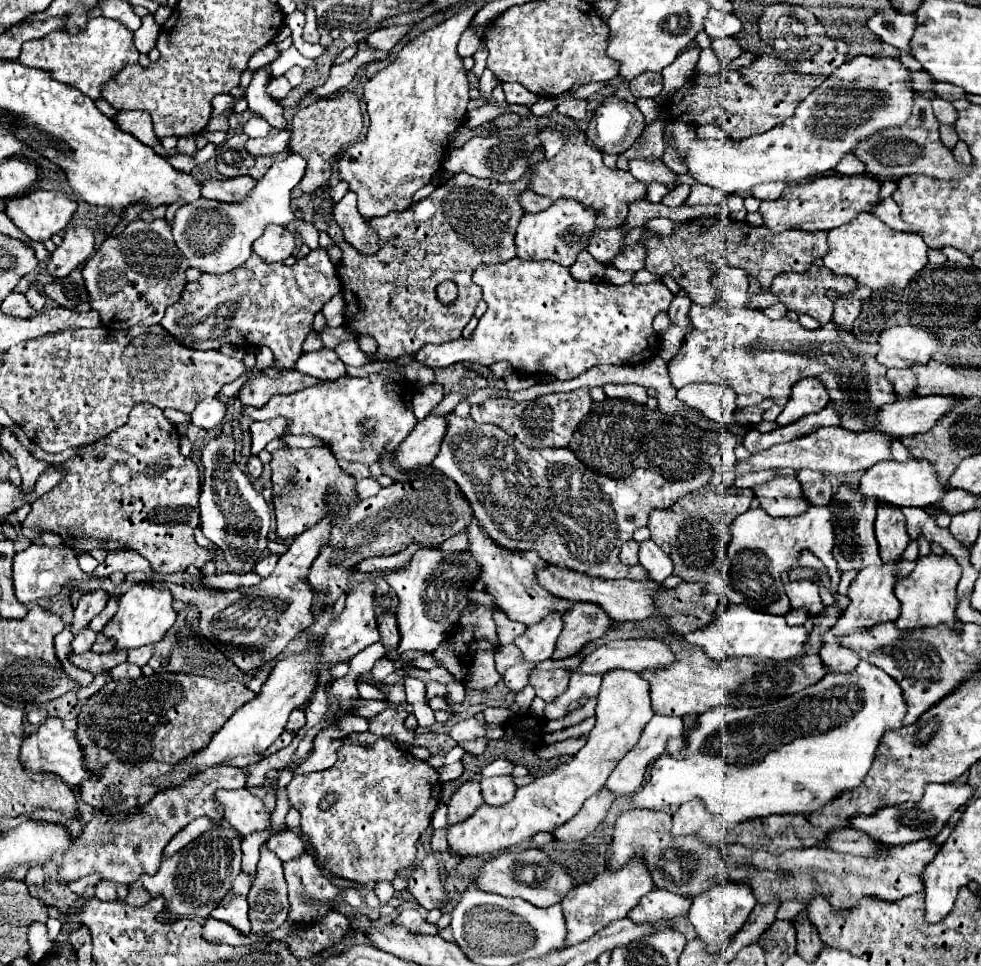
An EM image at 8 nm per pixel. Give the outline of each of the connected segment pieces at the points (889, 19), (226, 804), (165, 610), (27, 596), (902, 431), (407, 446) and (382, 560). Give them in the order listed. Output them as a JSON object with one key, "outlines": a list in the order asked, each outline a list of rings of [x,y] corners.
{"outlines":[[[[898,10],[876,12],[868,18],[868,28],[882,42],[910,52],[908,42],[912,38],[912,30],[916,28],[916,18],[912,14],[902,14]]],[[[216,790],[214,800],[224,808],[224,820],[236,828],[242,836],[254,830],[264,830],[270,826],[270,812],[266,812],[260,798],[252,796],[248,790]]],[[[134,582],[128,592],[120,598],[120,608],[114,614],[114,618],[104,626],[104,634],[108,638],[116,640],[116,648],[138,648],[144,644],[154,644],[158,642],[176,622],[178,612],[172,606],[174,596],[166,588],[156,588],[150,586],[148,582]]],[[[30,544],[26,550],[16,552],[14,556],[14,588],[16,588],[16,598],[22,604],[34,602],[38,598],[54,596],[62,590],[62,586],[70,586],[74,578],[82,580],[86,574],[78,568],[78,558],[74,556],[72,550],[56,550],[48,546],[36,546]]],[[[920,396],[896,400],[876,412],[874,432],[888,432],[888,436],[916,436],[928,432],[952,406],[954,396]]],[[[428,414],[414,426],[414,432],[400,444],[396,452],[396,462],[404,472],[414,472],[422,466],[432,464],[432,460],[440,452],[440,444],[446,432],[446,414],[432,416]]],[[[410,544],[408,548],[404,548],[404,552],[398,554],[390,554],[390,556],[378,556],[378,558],[368,558],[358,562],[356,572],[392,572],[398,568],[404,568],[408,564],[408,560],[412,560],[412,556],[420,550],[420,548],[436,548],[436,546],[426,546],[426,544]]]]}

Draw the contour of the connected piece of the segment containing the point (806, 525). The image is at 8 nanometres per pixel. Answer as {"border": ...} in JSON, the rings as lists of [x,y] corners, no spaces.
{"border":[[[810,506],[808,512],[804,512],[800,516],[792,516],[792,518],[772,518],[762,508],[750,508],[748,512],[740,514],[732,524],[732,540],[730,540],[728,556],[726,556],[728,566],[722,566],[722,570],[718,572],[718,578],[716,578],[716,582],[712,582],[712,586],[716,588],[716,594],[724,596],[730,604],[748,604],[750,608],[756,608],[756,610],[762,610],[768,614],[786,614],[790,610],[790,602],[788,602],[788,596],[784,594],[784,584],[782,584],[780,576],[784,570],[788,570],[790,566],[796,564],[798,552],[810,550],[824,562],[824,566],[830,572],[830,591],[820,591],[823,604],[829,606],[835,603],[835,594],[838,582],[840,582],[840,570],[836,566],[836,560],[832,558],[832,546],[834,546],[832,514],[824,506]]]}

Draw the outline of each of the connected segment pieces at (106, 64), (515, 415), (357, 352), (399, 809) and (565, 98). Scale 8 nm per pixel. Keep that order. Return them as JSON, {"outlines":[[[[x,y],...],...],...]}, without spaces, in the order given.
{"outlines":[[[[106,16],[90,18],[86,28],[70,34],[66,30],[56,30],[44,38],[24,42],[22,54],[18,60],[30,68],[48,70],[56,80],[76,86],[82,94],[90,98],[100,96],[100,86],[112,78],[112,74],[120,72],[126,64],[136,64],[140,52],[134,46],[134,32],[128,30],[120,20],[112,20]]],[[[580,388],[566,394],[546,394],[530,402],[514,402],[510,398],[488,398],[482,404],[474,404],[470,416],[478,424],[494,424],[502,428],[504,432],[508,432],[508,436],[520,440],[528,448],[566,448],[590,408],[590,388]]],[[[356,340],[340,342],[334,350],[336,350],[338,358],[340,358],[346,366],[362,366],[362,364],[366,364],[366,362],[368,362],[368,360],[366,360],[366,356],[362,354],[362,350],[360,350],[360,346],[358,346],[358,342],[356,342]]],[[[380,738],[370,750],[344,744],[332,768],[308,776],[294,776],[286,786],[286,794],[302,816],[300,828],[316,852],[318,866],[360,886],[372,886],[380,880],[394,880],[400,870],[416,860],[418,838],[428,828],[432,812],[440,804],[440,780],[428,762],[416,760],[408,752],[394,748],[390,740]]],[[[560,94],[556,98],[556,102],[558,102],[558,106],[556,106],[558,112],[562,112],[566,116],[572,116],[580,124],[588,122],[588,110],[586,110],[588,100],[574,100],[570,94]]]]}

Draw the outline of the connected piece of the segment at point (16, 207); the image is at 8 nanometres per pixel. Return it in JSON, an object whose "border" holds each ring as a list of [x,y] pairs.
{"border":[[[36,190],[22,198],[4,200],[8,218],[30,238],[46,242],[70,222],[76,202],[64,192]]]}

